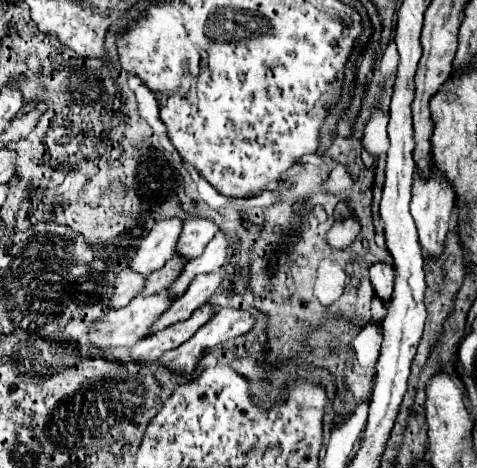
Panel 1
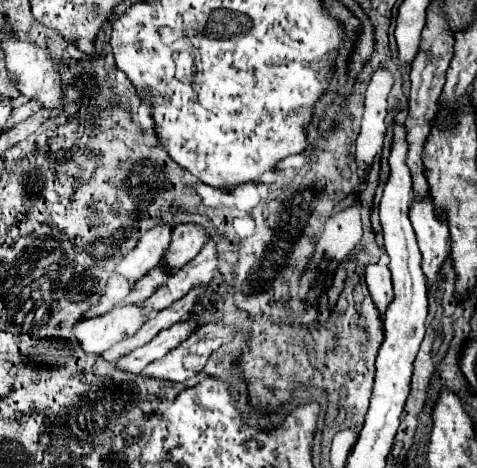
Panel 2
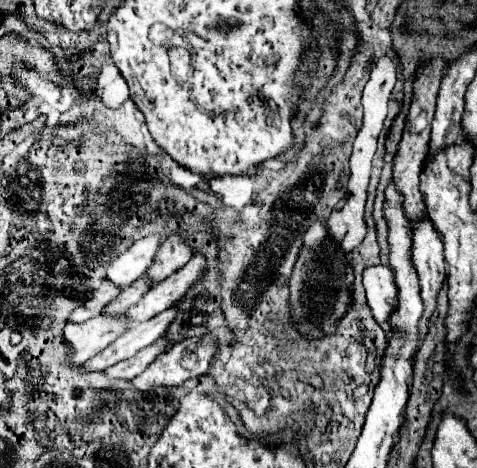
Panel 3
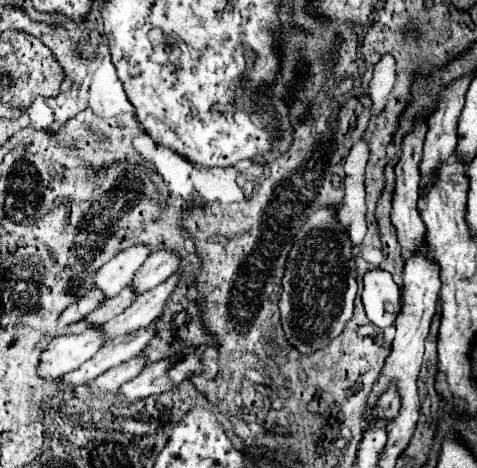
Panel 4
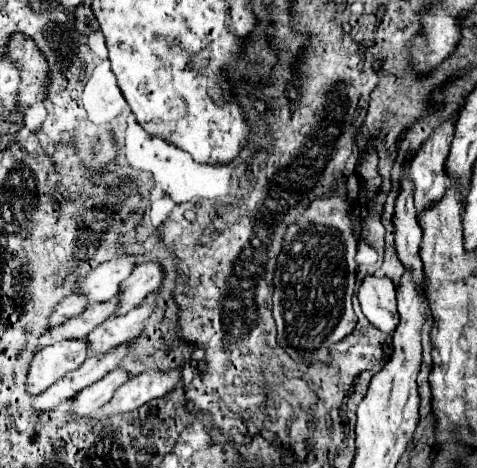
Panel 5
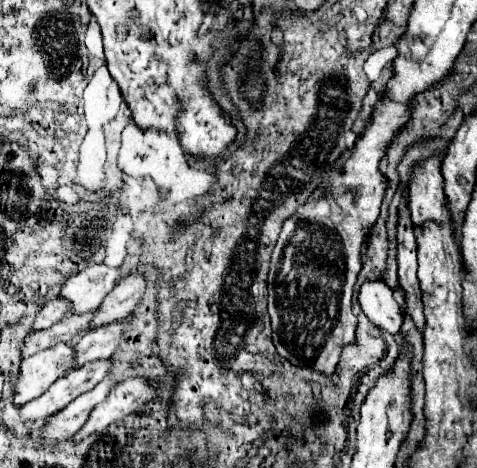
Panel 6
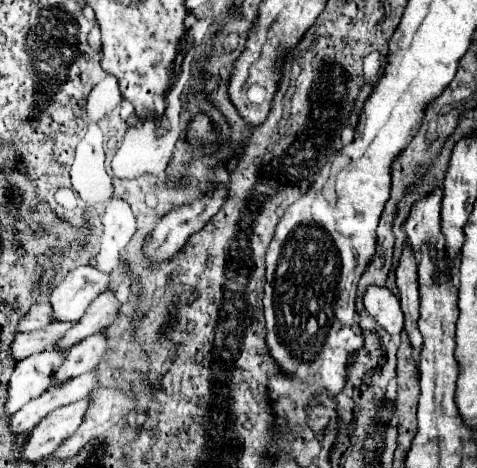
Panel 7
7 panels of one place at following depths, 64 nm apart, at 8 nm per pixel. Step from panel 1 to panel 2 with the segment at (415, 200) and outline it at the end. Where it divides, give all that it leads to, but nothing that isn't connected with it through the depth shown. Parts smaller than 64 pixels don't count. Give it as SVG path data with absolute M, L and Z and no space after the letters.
M428 196L412 204L410 222L422 254L422 272L430 288L438 280L440 268L448 256L448 226L434 214L432 198Z

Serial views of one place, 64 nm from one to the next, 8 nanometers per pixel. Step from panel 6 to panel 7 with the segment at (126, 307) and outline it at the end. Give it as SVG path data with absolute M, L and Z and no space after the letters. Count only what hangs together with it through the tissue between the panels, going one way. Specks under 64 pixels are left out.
M102 292L88 306L88 312L78 320L78 324L74 324L60 340L56 340L54 348L58 348L60 352L66 352L70 346L78 344L80 340L104 330L104 326L108 326L116 320L118 308L120 308L120 302L116 300L114 292Z

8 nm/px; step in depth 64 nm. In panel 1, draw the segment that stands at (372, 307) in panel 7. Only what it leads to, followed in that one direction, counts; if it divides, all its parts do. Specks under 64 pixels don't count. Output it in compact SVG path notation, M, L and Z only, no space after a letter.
M378 262L378 264L372 264L368 272L370 272L370 282L376 296L382 302L388 302L392 296L392 280L394 280L392 266L388 266L386 262Z

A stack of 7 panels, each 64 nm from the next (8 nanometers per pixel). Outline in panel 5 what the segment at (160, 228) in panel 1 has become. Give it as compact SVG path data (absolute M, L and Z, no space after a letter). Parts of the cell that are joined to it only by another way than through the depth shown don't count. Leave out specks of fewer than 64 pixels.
M128 254L102 262L90 274L76 280L78 284L76 292L84 296L90 306L98 302L106 302L112 296L116 296L120 284L130 276L134 266L136 266L136 256L128 256Z

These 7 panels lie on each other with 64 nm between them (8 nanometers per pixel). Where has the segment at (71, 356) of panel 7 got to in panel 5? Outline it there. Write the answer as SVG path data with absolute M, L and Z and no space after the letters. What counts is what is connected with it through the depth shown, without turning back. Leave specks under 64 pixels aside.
M150 294L138 308L130 310L124 316L114 316L104 320L104 324L98 324L98 328L94 328L84 340L88 342L88 356L96 356L96 354L106 354L110 350L114 350L116 346L136 338L144 326L144 322L148 320L148 316L154 310L154 300L156 294Z

